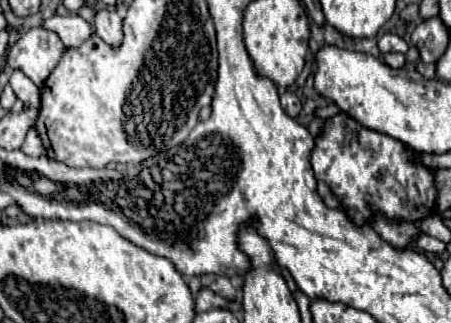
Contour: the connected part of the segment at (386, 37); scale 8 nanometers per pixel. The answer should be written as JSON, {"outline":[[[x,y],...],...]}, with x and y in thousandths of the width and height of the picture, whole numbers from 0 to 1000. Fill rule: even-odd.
{"outline":[[[849,105],[845,118],[840,118],[840,155],[849,161],[849,167],[858,167],[858,161],[902,161],[907,155],[907,142],[902,142],[902,130],[894,124],[894,118],[885,118],[880,105]]]}

